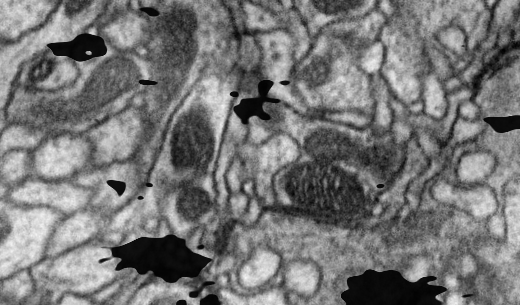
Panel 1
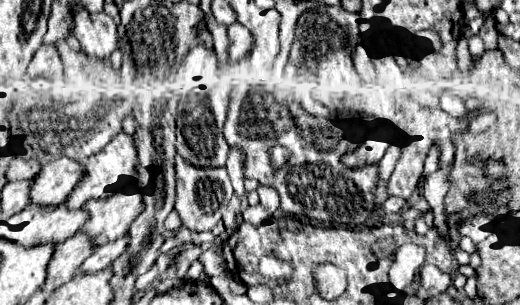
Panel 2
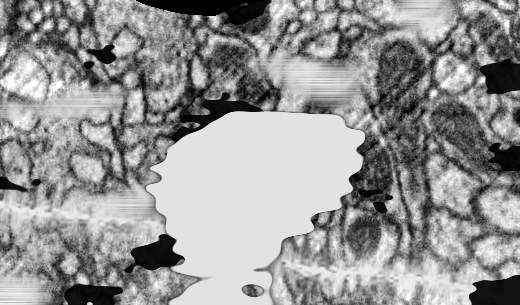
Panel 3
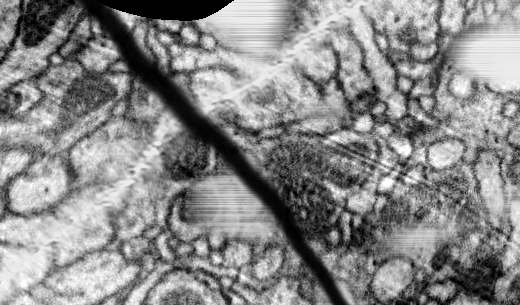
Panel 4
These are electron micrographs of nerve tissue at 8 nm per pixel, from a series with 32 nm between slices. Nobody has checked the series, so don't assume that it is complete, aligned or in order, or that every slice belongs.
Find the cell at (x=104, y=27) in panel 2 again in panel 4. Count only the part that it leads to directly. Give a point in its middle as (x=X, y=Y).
(x=102, y=52)

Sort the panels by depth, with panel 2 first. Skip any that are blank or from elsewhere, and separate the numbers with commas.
2, 3, 1, 4

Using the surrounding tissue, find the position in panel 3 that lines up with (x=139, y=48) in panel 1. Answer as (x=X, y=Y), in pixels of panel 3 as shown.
(x=433, y=91)

